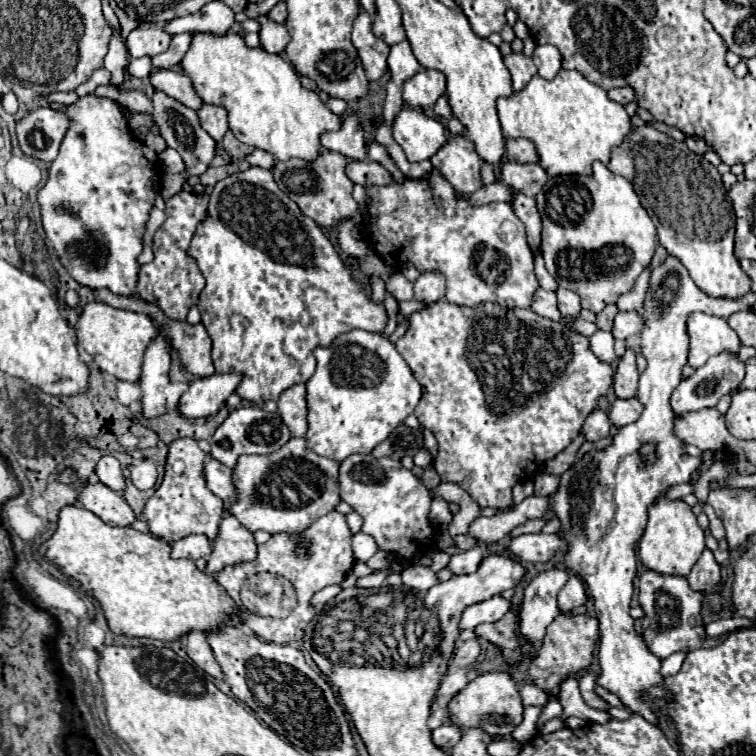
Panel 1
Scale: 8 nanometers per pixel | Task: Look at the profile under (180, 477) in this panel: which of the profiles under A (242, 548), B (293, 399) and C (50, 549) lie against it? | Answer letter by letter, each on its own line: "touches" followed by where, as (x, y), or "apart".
A: touches (219, 527)
B: apart
C: touches (159, 538)

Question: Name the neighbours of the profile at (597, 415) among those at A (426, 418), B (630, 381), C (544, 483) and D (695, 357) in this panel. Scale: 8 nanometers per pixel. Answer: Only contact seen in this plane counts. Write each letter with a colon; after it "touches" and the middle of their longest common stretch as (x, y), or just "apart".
A: touches (586, 417)
B: apart
C: apart
D: apart

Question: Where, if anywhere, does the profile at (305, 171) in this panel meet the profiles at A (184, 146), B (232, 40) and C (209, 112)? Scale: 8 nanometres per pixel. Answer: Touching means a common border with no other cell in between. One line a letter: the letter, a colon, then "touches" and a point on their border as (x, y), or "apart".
A: apart
B: touches (300, 158)
C: apart

